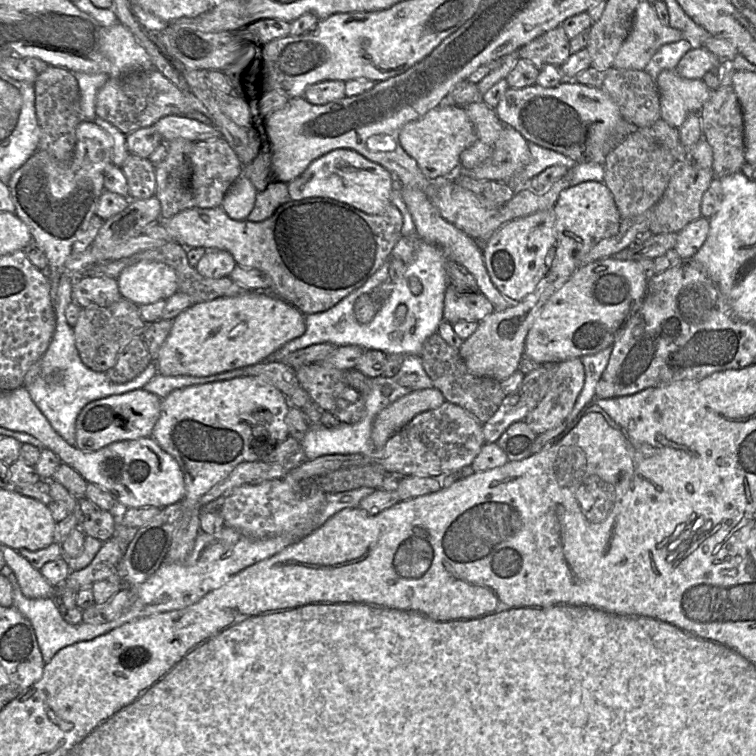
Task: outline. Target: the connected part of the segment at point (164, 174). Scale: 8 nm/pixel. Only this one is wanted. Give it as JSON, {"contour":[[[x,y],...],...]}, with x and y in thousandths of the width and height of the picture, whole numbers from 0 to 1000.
{"contour":[[[245,184],[220,189],[220,209],[205,220],[205,259],[213,271],[213,291],[257,274],[255,222],[250,208],[255,189]]]}

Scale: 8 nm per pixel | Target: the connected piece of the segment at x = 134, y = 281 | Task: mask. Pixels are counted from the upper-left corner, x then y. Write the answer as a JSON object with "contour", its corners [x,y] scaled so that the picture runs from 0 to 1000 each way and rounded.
{"contour":[[[187,345],[169,352],[155,374],[160,392],[183,405],[221,397],[235,385],[233,361],[213,347]]]}

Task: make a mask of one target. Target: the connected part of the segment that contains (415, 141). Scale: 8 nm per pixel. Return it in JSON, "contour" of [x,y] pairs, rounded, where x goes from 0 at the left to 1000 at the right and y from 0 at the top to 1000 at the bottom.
{"contour":[[[586,136],[567,146],[560,155],[534,165],[528,179],[534,198],[550,212],[561,231],[574,238],[595,234],[608,221],[611,201],[631,185],[627,164],[614,140]]]}

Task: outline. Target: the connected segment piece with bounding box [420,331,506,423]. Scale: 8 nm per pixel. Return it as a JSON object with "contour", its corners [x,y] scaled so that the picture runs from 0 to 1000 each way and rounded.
{"contour":[[[579,438],[561,451],[556,472],[573,511],[586,521],[589,529],[610,537],[636,560],[652,550],[669,525],[660,504],[622,492],[608,463],[594,456]]]}

